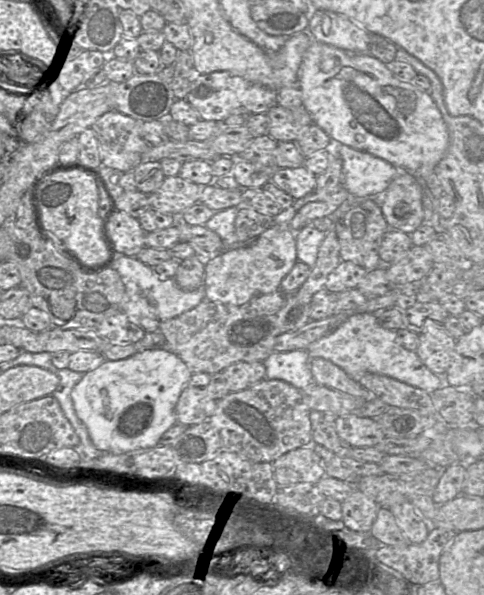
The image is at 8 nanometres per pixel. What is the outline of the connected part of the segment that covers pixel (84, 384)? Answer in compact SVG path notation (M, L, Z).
M151 348L118 361L106 360L95 370L84 373L75 385L71 398L77 417L86 426L93 445L104 453L124 454L153 448L162 435L177 423L175 407L192 372L183 360L167 348Z

